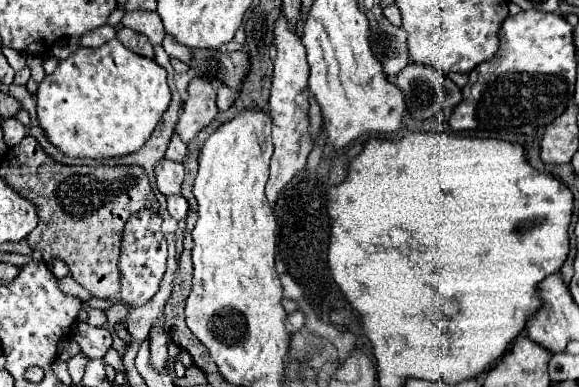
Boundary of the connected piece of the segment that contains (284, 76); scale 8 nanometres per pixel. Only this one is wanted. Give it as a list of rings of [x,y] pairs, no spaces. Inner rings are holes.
[[[284,17],[276,23],[274,29],[274,43],[278,47],[278,55],[274,59],[274,77],[270,89],[268,111],[272,117],[272,139],[274,139],[274,155],[270,161],[270,181],[266,185],[268,205],[274,207],[278,193],[284,185],[290,183],[294,175],[304,169],[308,153],[312,151],[310,135],[308,135],[308,63],[306,63],[306,49],[296,33],[288,29]]]

